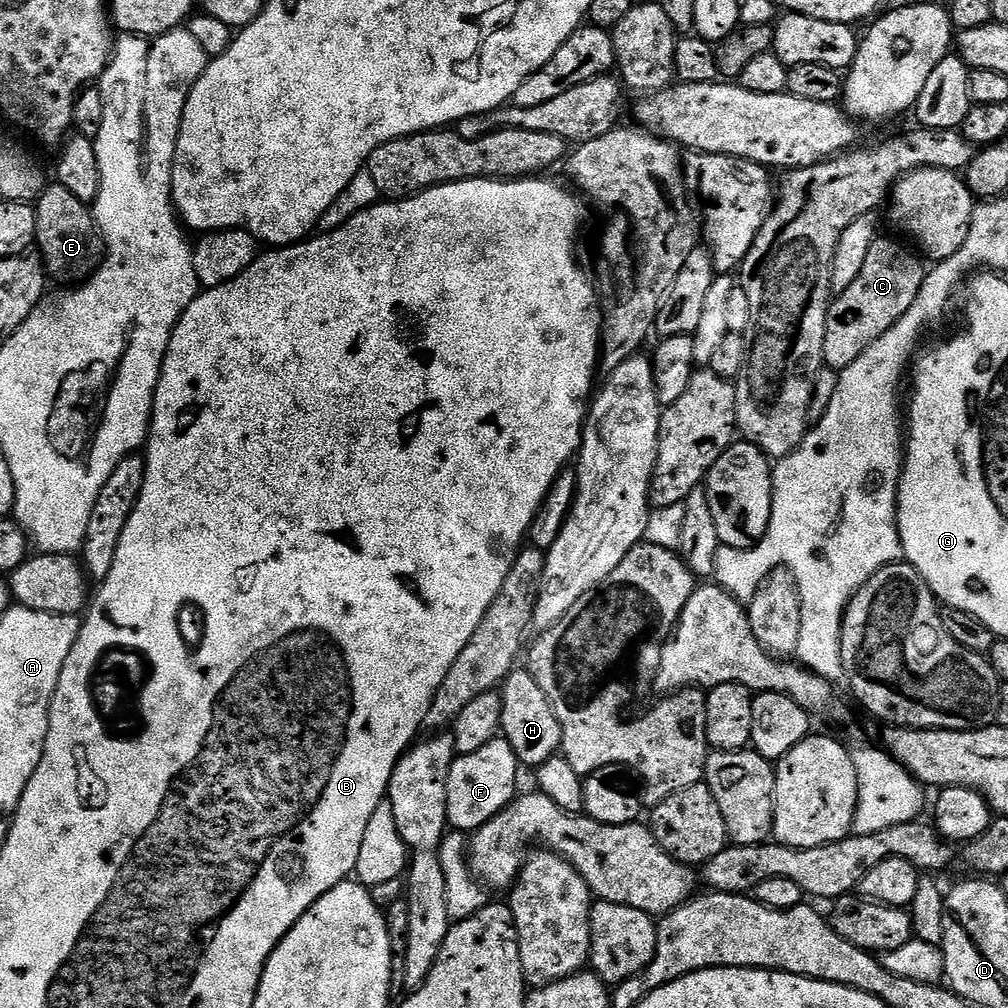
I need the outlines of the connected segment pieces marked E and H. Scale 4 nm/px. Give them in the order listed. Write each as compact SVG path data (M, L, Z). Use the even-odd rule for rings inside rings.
M55 182L45 187L34 207L38 218L35 247L45 273L60 284L68 284L64 286L76 286L91 280L106 255L106 245L100 227L96 225L93 209L74 198L66 186Z
M513 670L502 685L504 697L502 708L503 739L510 742L517 760L521 765L539 766L561 751L562 730L558 718L552 709L552 703L542 694L542 686L526 670Z

